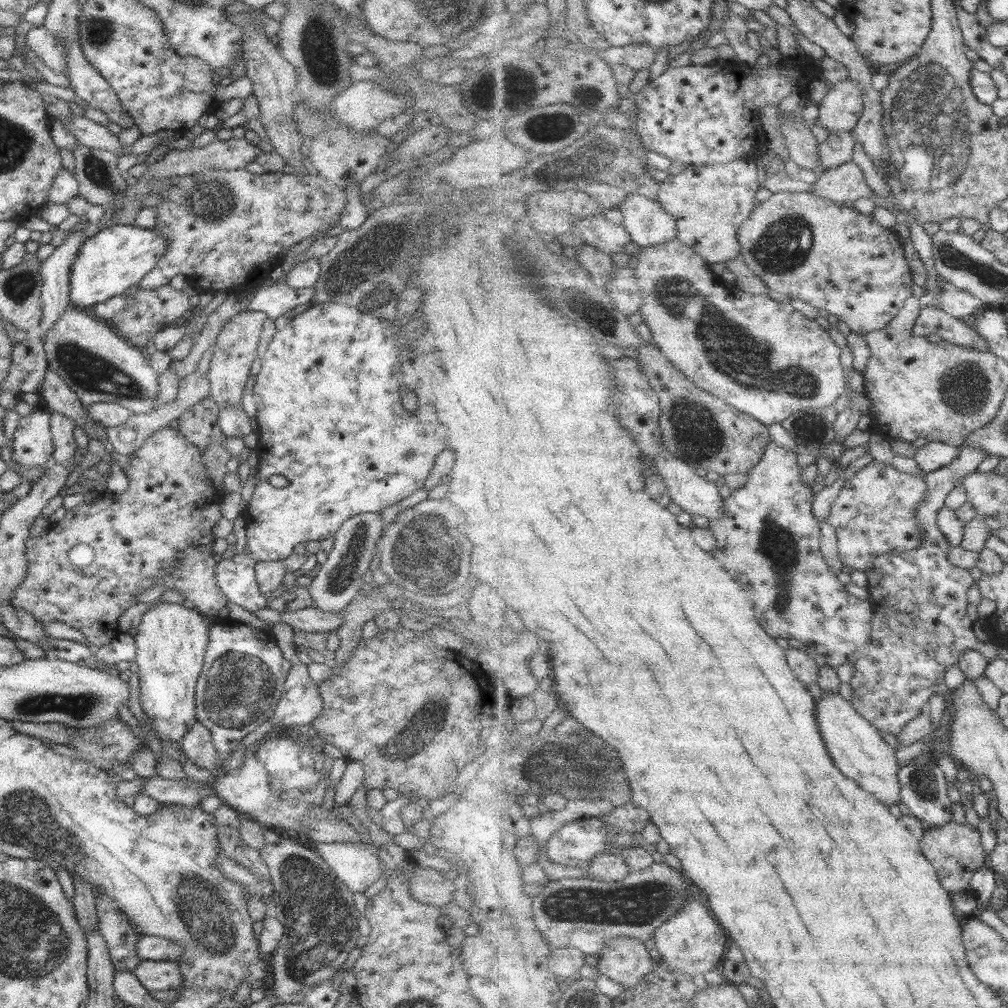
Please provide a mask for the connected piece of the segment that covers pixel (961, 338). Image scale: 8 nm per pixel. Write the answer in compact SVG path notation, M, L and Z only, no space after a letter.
M934 305L921 308L917 313L917 322L913 334L928 338L940 338L958 345L980 351L990 351L989 340L983 338L967 322L945 312Z

